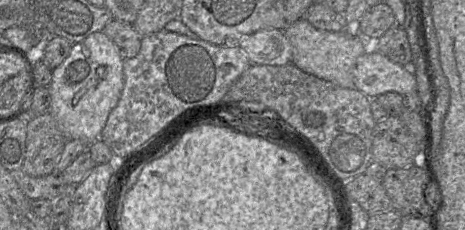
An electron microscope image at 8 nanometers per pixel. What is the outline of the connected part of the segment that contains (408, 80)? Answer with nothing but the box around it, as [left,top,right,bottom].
[354,48,416,99]

